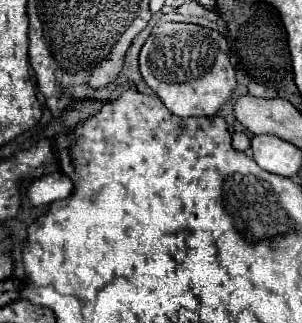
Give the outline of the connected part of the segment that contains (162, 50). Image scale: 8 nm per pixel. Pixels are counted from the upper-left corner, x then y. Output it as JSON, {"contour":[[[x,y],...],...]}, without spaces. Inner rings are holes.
{"contour":[[[162,23],[142,45],[140,73],[172,115],[212,117],[234,99],[238,87],[230,53],[230,39],[220,31],[194,23]]]}

